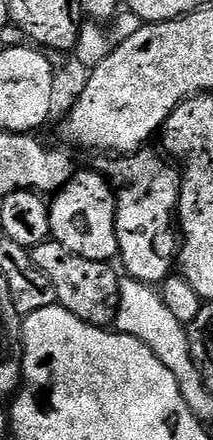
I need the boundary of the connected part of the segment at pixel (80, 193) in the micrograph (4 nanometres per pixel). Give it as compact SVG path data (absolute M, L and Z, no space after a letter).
M102 172L72 173L62 189L50 198L51 237L59 241L73 255L81 255L84 259L97 259L108 263L116 260L119 252L117 243L117 227L115 226L115 206L117 193L112 182Z

